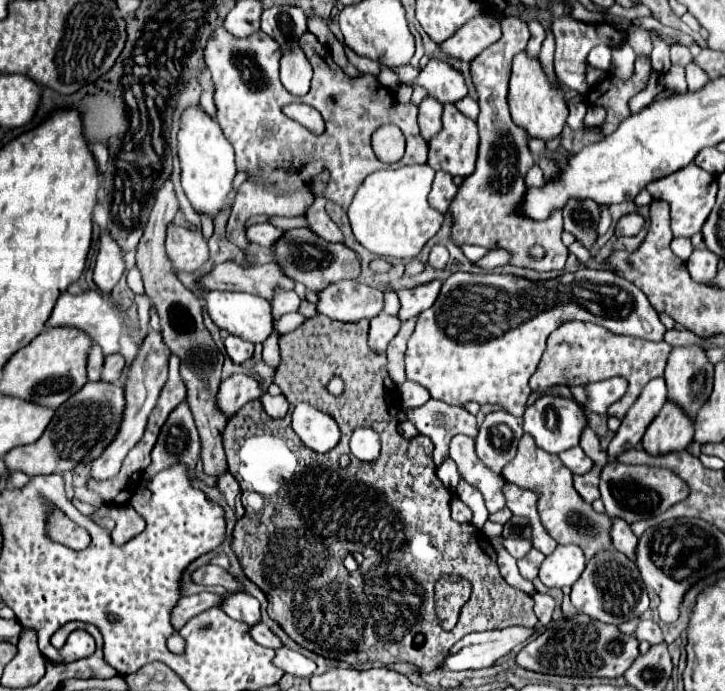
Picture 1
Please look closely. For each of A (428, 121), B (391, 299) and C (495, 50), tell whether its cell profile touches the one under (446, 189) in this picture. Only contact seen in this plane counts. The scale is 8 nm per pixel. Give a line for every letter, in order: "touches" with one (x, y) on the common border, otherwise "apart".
A: apart
B: apart
C: touches (453, 200)

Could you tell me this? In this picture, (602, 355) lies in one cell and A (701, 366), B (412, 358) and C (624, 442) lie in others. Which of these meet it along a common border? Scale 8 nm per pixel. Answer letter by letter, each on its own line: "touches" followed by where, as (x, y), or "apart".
A: touches (666, 361)
B: touches (607, 329)
C: touches (640, 392)

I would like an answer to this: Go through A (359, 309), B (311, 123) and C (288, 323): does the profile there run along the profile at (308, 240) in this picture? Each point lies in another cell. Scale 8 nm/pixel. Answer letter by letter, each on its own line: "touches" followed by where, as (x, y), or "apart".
A: touches (336, 282)
B: apart
C: apart

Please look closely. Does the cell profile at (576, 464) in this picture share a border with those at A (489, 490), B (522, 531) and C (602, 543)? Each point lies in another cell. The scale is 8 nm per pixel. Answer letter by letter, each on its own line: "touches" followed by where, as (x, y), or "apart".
A: apart
B: apart
C: touches (565, 465)

